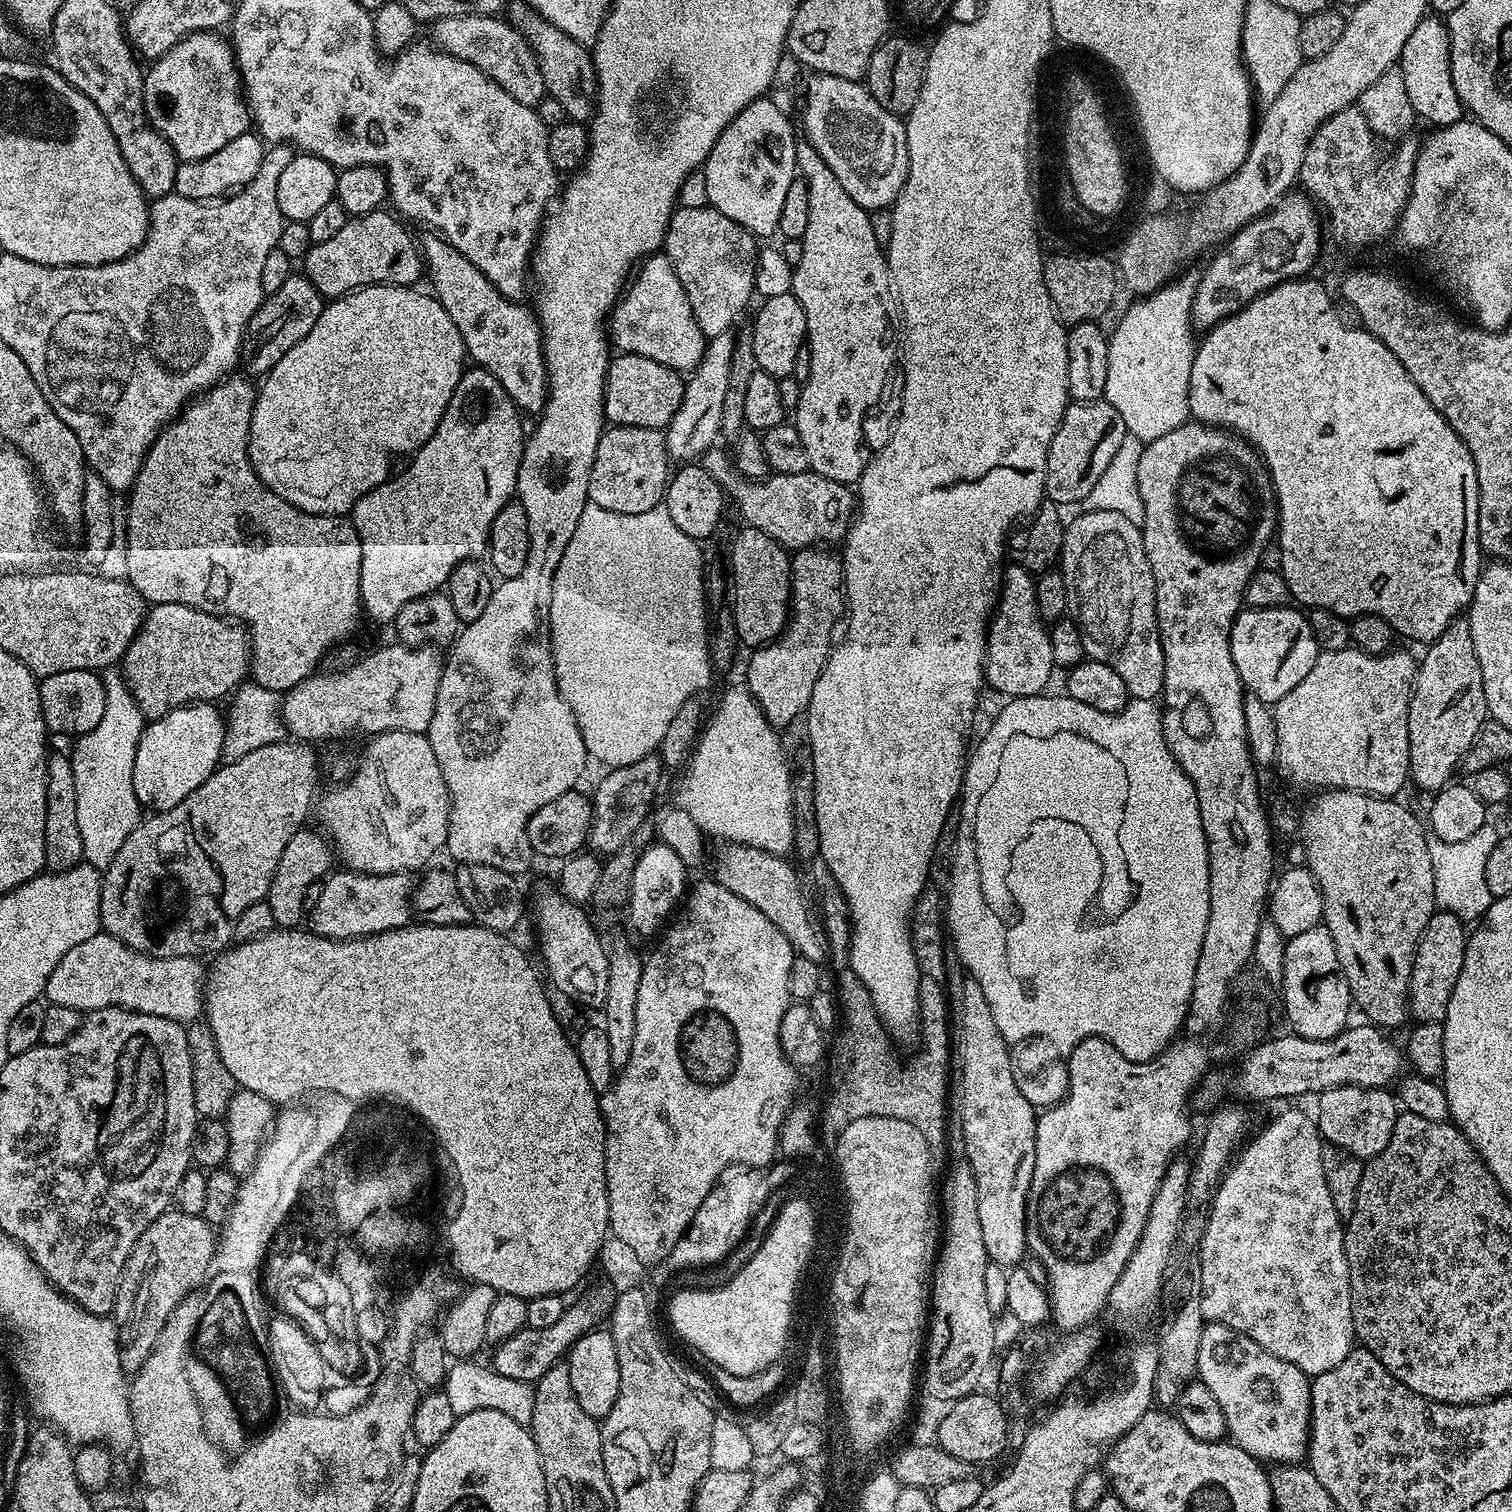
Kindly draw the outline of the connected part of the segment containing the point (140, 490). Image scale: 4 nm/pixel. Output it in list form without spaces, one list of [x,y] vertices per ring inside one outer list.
[[[229,374],[220,383],[200,393],[194,402],[189,403],[179,417],[167,428],[160,431],[156,441],[150,446],[142,462],[136,481],[132,484],[128,496],[128,517],[122,520],[122,540],[124,536],[124,568],[128,583],[142,594],[149,604],[181,604],[209,612],[215,616],[235,618],[248,630],[252,641],[252,663],[250,676],[253,681],[281,694],[287,693],[298,682],[317,671],[320,659],[335,644],[340,644],[362,620],[360,602],[360,571],[362,570],[362,546],[351,519],[344,516],[315,516],[309,512],[290,506],[278,494],[274,494],[258,478],[254,466],[248,460],[248,439],[250,438],[250,418],[256,401],[257,385],[251,384],[244,376]]]

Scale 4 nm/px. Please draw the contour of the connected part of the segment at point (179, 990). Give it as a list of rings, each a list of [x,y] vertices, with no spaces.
[[[101,930],[94,938],[66,950],[62,962],[44,987],[48,1004],[77,1008],[87,1014],[99,1008],[125,1008],[181,1022],[201,1019],[206,987],[206,968],[190,956],[154,958],[128,948],[118,938]]]

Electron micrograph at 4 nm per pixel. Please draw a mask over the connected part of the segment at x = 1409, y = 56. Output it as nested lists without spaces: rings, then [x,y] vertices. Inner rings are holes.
[[[1428,14],[1414,26],[1414,34],[1406,38],[1398,67],[1406,78],[1406,94],[1410,94],[1410,102],[1421,121],[1429,120],[1432,126],[1443,126],[1465,119],[1466,109],[1450,78],[1450,38],[1443,19]]]

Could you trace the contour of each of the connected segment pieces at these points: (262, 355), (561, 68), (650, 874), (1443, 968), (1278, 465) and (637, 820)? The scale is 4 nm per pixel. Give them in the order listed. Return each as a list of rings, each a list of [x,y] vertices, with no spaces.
[[[293,274],[283,286],[278,286],[276,292],[265,295],[260,309],[248,324],[247,335],[256,343],[256,349],[252,352],[253,370],[267,374],[276,365],[278,358],[290,350],[290,346],[302,342],[302,338],[314,330],[314,322],[318,322],[318,314],[322,314],[325,303],[325,297],[303,274]]]
[[[527,3],[514,5],[510,20],[513,25],[522,29],[524,37],[536,53],[547,95],[562,102],[562,110],[566,110],[569,121],[591,121],[596,107],[596,71],[592,65],[591,51],[568,34],[562,34],[558,26],[546,22],[546,18],[542,18]]]
[[[653,842],[653,844],[642,853],[634,866],[632,885],[628,891],[626,901],[628,924],[638,935],[654,935],[653,937],[655,937],[657,933],[661,931],[660,923],[671,914],[672,907],[674,907],[676,903],[677,907],[677,905],[685,899],[686,889],[690,884],[688,873],[690,873],[688,865],[684,864],[682,858],[666,844]]]
[[[1437,910],[1430,918],[1416,947],[1416,957],[1408,983],[1408,1006],[1411,1015],[1417,1016],[1417,1021],[1443,1021],[1450,1006],[1450,994],[1454,994],[1454,982],[1458,982],[1458,974],[1462,974],[1462,958],[1466,954],[1468,938],[1465,921],[1454,913]]]
[[[1312,279],[1282,282],[1207,331],[1205,336],[1208,337],[1199,341],[1194,366],[1190,370],[1188,411],[1193,421],[1219,425],[1247,440],[1259,451],[1272,476],[1272,489],[1276,491],[1278,544],[1280,540],[1278,571],[1286,578],[1288,595],[1297,605],[1308,604],[1309,609],[1325,608],[1345,618],[1365,614],[1381,616],[1397,637],[1405,636],[1408,640],[1423,642],[1437,640],[1449,624],[1471,605],[1474,586],[1478,586],[1480,577],[1482,549],[1478,538],[1478,474],[1474,458],[1446,418],[1434,410],[1430,398],[1418,390],[1414,378],[1406,374],[1406,366],[1402,366],[1402,362],[1390,354],[1388,347],[1364,327],[1347,324],[1340,317],[1331,294]]]
[[[653,754],[634,762],[630,766],[605,771],[605,776],[596,784],[596,793],[591,793],[590,796],[592,819],[588,830],[588,844],[597,853],[611,854],[616,852],[627,842],[630,834],[634,834],[634,830],[638,830],[638,826],[642,826],[642,822],[649,819],[650,813],[648,811],[652,808],[652,799],[655,798],[656,787],[660,784],[660,770],[662,771],[661,758],[659,755]]]

